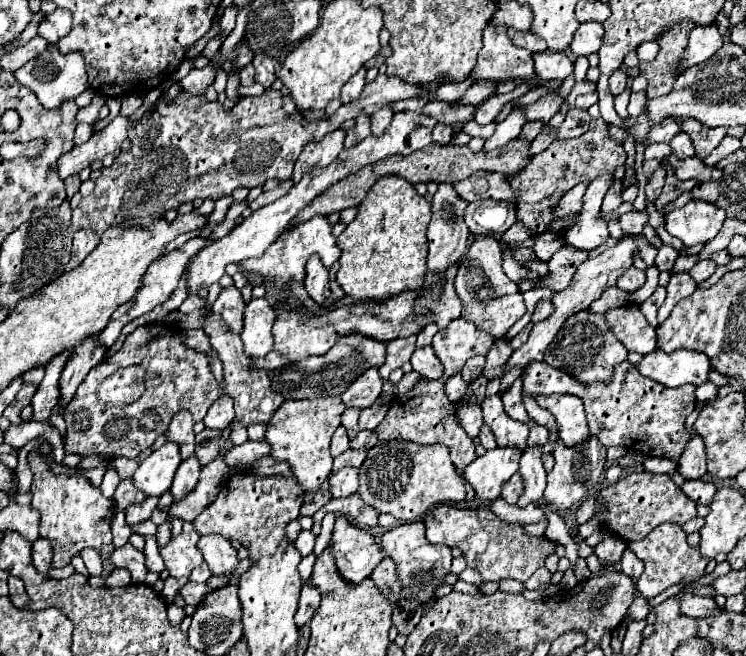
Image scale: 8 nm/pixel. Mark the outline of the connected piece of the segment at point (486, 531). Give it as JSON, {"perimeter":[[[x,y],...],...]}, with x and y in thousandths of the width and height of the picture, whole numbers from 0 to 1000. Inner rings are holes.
{"perimeter":[[[591,767],[588,773],[580,773],[567,797],[572,800],[572,822],[583,828],[586,825],[602,834],[615,834],[626,852],[626,861],[631,867],[639,867],[647,880],[647,886],[677,886],[677,883],[693,883],[704,889],[714,870],[728,864],[731,849],[741,843],[744,825],[736,825],[733,819],[712,819],[701,809],[696,797],[674,797],[669,794],[655,776],[613,776],[599,767]]]}

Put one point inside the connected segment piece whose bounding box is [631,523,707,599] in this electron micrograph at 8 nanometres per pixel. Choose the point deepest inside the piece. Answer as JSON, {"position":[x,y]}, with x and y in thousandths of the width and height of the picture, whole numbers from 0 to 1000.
{"position":[895,852]}

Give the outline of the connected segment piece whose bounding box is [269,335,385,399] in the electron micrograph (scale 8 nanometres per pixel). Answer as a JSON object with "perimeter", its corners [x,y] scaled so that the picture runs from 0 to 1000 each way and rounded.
{"perimeter":[[[471,511],[457,517],[438,535],[438,541],[417,541],[401,553],[387,553],[374,566],[363,566],[363,593],[379,608],[422,608],[438,602],[457,602],[487,566],[497,559],[508,559],[516,550],[516,523],[505,517],[487,517],[487,511]]]}

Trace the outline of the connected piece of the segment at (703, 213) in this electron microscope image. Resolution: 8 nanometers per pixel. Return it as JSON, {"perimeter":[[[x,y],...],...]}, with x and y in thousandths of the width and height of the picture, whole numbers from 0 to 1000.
{"perimeter":[[[924,306],[913,319],[905,319],[905,322],[899,322],[899,325],[891,328],[891,349],[902,361],[913,364],[918,377],[929,377],[934,370],[953,367],[964,355],[969,337],[972,337],[972,322],[964,319],[964,316],[958,316],[956,309],[948,309],[948,306]]]}

